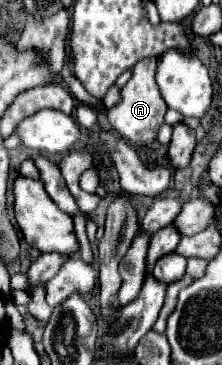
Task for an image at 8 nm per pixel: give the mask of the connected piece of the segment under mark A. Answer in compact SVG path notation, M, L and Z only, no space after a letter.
M144 58L132 68L132 78L126 82L126 86L120 90L120 102L108 110L108 122L112 128L116 128L122 136L146 146L156 138L156 132L160 124L164 122L164 114L168 110L166 102L160 96L160 90L154 80L156 72L156 60L154 58Z

